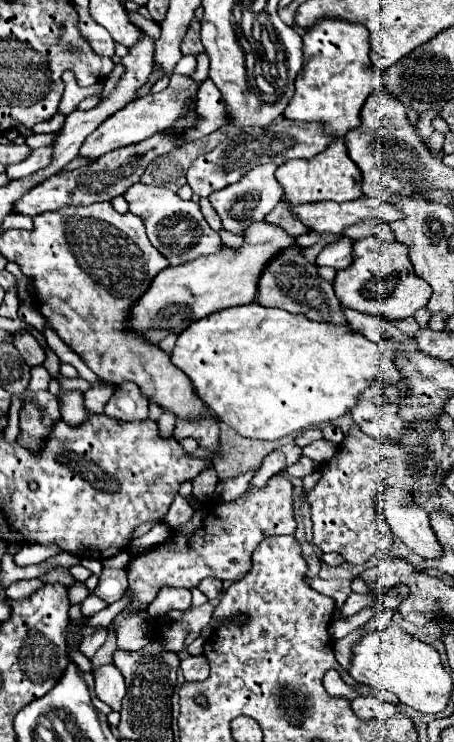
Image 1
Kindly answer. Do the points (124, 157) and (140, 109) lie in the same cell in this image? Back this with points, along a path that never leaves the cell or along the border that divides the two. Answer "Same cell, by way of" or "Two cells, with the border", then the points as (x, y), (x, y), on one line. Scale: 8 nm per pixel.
Two cells, with the border (94, 159), (99, 159), (107, 152), (112, 152), (117, 148), (138, 144), (150, 138), (153, 134), (166, 132), (179, 120)

